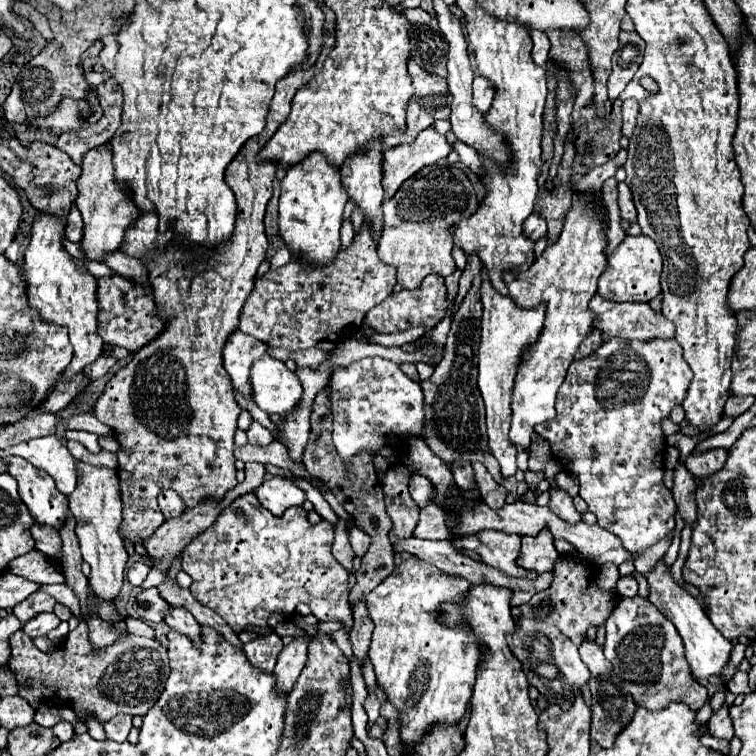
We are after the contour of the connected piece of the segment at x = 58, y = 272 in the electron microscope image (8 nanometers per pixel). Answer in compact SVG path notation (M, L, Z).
M38 214L34 218L34 226L32 226L32 240L24 252L24 282L26 282L26 294L28 294L28 304L40 314L40 318L48 324L54 326L66 326L68 334L70 334L70 344L74 348L74 360L72 364L66 366L66 370L60 374L58 382L70 382L76 378L76 374L80 374L84 370L84 366L92 364L96 358L102 356L102 346L104 340L100 338L100 334L96 334L96 278L84 270L80 270L70 256L64 252L62 246L62 232L64 232L66 222L54 218L52 214Z

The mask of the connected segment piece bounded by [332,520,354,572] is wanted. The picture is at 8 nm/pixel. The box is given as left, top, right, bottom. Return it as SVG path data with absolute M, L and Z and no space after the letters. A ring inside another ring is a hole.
M340 520L334 528L336 532L336 538L334 538L334 544L332 544L332 554L338 556L336 560L348 570L352 572L352 562L354 562L354 554L352 554L352 548L350 548L350 542L348 542L348 532L346 532L346 524L344 520Z

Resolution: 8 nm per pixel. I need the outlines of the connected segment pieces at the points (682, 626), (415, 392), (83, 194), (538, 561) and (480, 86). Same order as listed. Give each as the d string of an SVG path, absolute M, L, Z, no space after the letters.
M660 562L648 576L650 582L650 596L648 600L666 616L674 622L676 630L680 632L684 646L686 646L686 660L692 668L694 678L710 678L710 676L718 676L724 672L724 668L730 664L730 656L734 650L734 644L724 638L716 626L710 622L710 618L704 614L704 610L700 608L700 604L694 600L694 596L690 596L684 588L680 588L672 576L670 570Z
M362 358L350 366L336 366L328 386L330 410L334 416L334 446L344 466L360 452L378 456L384 448L398 452L410 440L424 440L424 392L420 382L410 380L396 362L384 358Z
M108 146L90 150L82 160L82 176L78 180L76 198L76 206L84 218L84 238L78 246L84 252L86 260L102 262L108 254L120 250L126 230L136 222L136 218L140 218L140 210L134 206L134 202L130 202L130 196L124 190L124 186L114 182L112 150L108 150Z
M542 530L538 536L524 536L522 538L522 550L518 564L528 570L536 570L538 574L548 572L554 568L558 560L558 550L554 546L554 538L550 530Z
M476 76L474 78L474 84L472 84L472 104L476 106L478 112L486 112L492 104L492 98L494 98L494 90L492 90L492 84L482 78L482 76Z

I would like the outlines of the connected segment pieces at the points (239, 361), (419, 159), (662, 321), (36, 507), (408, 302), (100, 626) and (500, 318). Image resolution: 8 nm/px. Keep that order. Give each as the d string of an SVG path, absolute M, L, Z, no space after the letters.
M240 330L232 334L224 346L224 368L232 378L232 388L248 400L252 400L252 382L248 382L252 362L260 360L266 350L268 346L264 342L242 334Z
M426 128L412 144L388 148L382 154L382 186L384 198L392 198L396 190L412 174L428 164L436 164L450 154L452 146L434 128Z
M600 294L592 296L590 310L594 316L594 326L602 332L602 338L624 338L624 340L650 340L650 338L674 338L674 326L662 314L656 314L650 304L628 304L628 302L612 302L602 298Z
M8 456L4 462L8 464L8 472L18 480L20 498L34 520L42 526L52 526L56 532L62 530L70 514L68 496L56 490L56 484L44 470L32 466L24 458Z
M430 274L428 278L424 278L420 288L416 288L416 290L392 292L382 304L378 304L376 308L372 308L366 314L364 326L372 328L374 332L380 332L380 334L404 332L404 330L414 328L414 326L426 326L428 330L432 330L446 316L446 312L448 312L448 292L446 292L444 278Z
M94 612L86 620L88 620L88 626L90 626L90 642L92 642L94 648L104 648L118 638L118 634L112 632L112 624L100 620Z
M482 270L482 336L480 336L480 350L478 350L478 388L486 404L486 424L488 424L488 446L494 458L500 462L502 474L512 476L516 472L516 448L508 440L510 430L510 396L516 376L516 366L522 358L522 350L536 342L542 322L544 322L544 306L538 306L534 310L522 310L518 308L510 296L500 296L490 280L486 270Z

